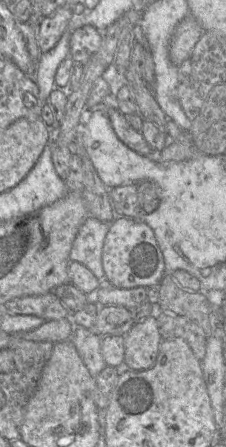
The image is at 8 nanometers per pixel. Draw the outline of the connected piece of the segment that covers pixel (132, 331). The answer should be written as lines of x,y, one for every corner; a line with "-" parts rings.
156,314
136,321
124,335
124,368
134,371
151,368
162,340

